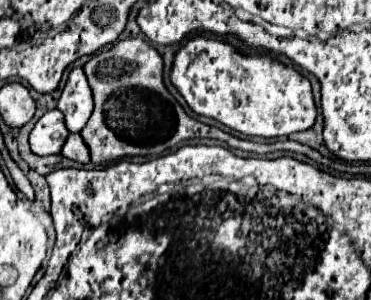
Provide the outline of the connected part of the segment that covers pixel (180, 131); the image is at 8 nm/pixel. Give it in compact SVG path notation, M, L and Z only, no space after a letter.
M142 38L118 40L114 46L92 54L92 58L84 64L82 70L88 76L88 84L94 96L94 112L88 124L80 130L80 136L90 150L90 158L94 164L110 164L124 156L158 156L164 150L174 148L182 140L214 138L226 142L230 148L238 148L254 154L270 154L282 150L282 152L304 154L314 162L328 166L326 156L300 142L286 140L274 144L258 144L258 142L234 138L232 134L226 134L218 128L212 128L208 124L190 118L162 82L160 54Z

